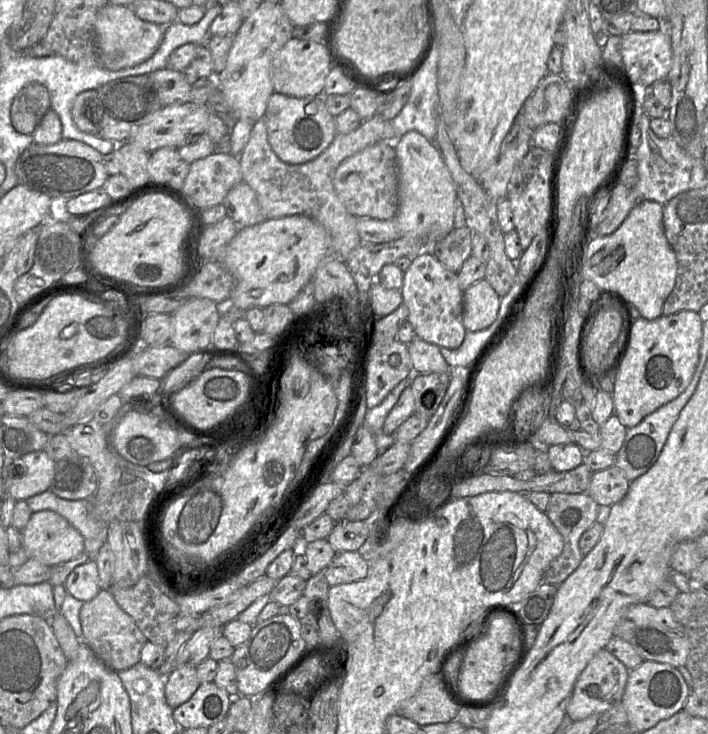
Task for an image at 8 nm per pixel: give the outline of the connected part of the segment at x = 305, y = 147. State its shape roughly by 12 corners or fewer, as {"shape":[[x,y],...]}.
{"shape":[[274,92],[268,143],[287,164],[318,157],[337,135],[321,97]]}

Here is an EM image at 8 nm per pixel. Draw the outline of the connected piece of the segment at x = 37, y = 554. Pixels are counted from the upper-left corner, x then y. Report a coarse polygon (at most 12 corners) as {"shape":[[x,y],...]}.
{"shape":[[33,513],[22,530],[30,558],[52,568],[84,554],[63,516]]}

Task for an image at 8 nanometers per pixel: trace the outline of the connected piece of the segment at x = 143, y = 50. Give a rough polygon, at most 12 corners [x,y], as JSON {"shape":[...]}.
{"shape":[[108,3],[97,14],[98,61],[109,71],[141,64],[168,25]]}

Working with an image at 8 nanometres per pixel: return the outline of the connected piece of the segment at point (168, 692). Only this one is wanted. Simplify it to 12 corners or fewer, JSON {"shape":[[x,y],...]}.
{"shape":[[175,667],[165,678],[171,708],[199,687],[196,667]]}

